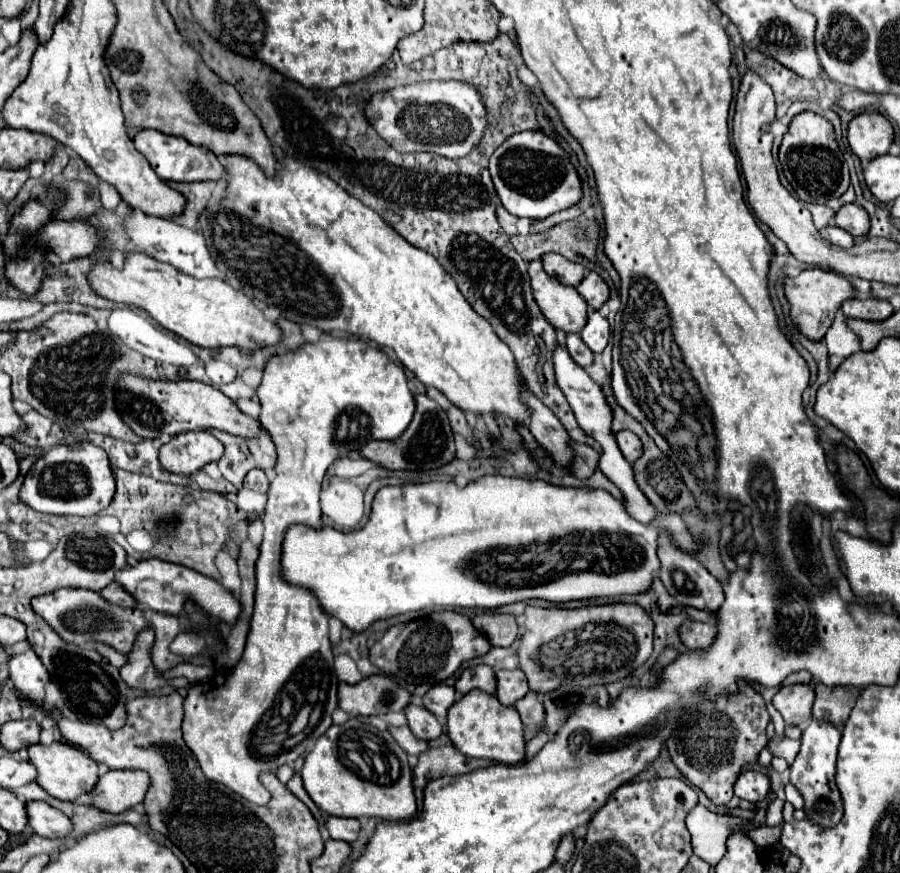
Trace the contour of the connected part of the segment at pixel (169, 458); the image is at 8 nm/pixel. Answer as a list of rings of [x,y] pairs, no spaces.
[[[193,430],[177,434],[171,442],[159,450],[159,462],[167,472],[191,476],[209,462],[217,462],[223,456],[223,444],[205,430]]]

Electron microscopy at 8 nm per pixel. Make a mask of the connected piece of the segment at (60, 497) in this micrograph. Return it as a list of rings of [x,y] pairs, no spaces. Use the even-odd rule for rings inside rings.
[[[83,442],[71,446],[55,446],[43,454],[23,480],[19,498],[37,512],[59,516],[93,516],[103,510],[115,492],[115,478],[109,468],[105,450]]]

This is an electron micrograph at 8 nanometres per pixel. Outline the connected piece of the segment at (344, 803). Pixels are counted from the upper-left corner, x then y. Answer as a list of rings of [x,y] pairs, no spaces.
[[[332,724],[327,732],[317,740],[315,748],[307,754],[305,764],[301,768],[301,778],[305,784],[307,794],[311,800],[319,806],[321,812],[327,816],[343,816],[343,818],[381,818],[381,820],[409,820],[413,818],[417,804],[415,804],[415,794],[413,794],[413,784],[411,784],[411,768],[409,764],[401,764],[401,774],[399,778],[389,784],[373,784],[369,780],[361,780],[357,774],[353,774],[349,768],[339,760],[336,736],[340,735],[341,727]]]

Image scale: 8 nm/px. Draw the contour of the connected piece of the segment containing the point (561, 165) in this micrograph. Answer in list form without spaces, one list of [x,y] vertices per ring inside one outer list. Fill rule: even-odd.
[[[539,130],[519,132],[505,140],[493,152],[489,170],[501,204],[509,214],[519,218],[547,218],[549,214],[577,204],[581,198],[581,182],[573,164],[569,162],[569,156],[553,138],[541,134]]]

